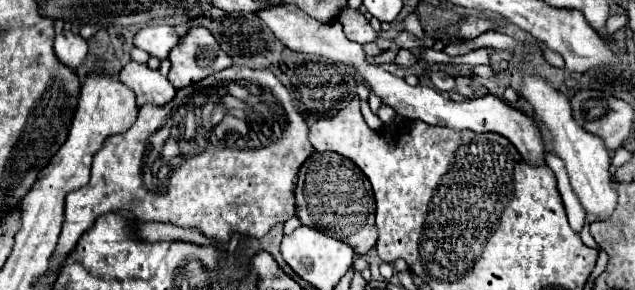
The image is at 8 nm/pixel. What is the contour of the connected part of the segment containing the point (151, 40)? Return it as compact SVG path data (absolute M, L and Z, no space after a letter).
M144 26L138 30L134 36L134 46L146 50L150 56L156 58L166 58L168 52L178 44L178 34L174 32L172 26Z

